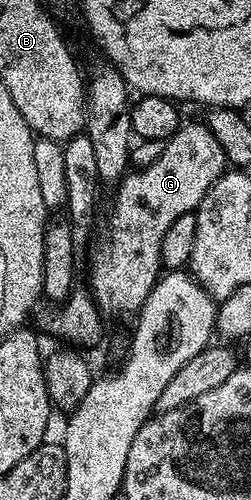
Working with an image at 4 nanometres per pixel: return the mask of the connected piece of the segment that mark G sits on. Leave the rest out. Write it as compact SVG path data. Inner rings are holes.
M185 123L166 141L157 160L145 168L129 171L115 185L116 197L112 200L112 213L108 216L108 241L93 250L92 265L88 268L88 280L92 283L90 296L101 313L109 312L112 316L120 316L123 312L139 313L162 275L162 238L166 238L166 230L170 230L182 214L195 212L216 179L224 175L226 161L222 146L218 146L218 142L203 127L200 128Z

